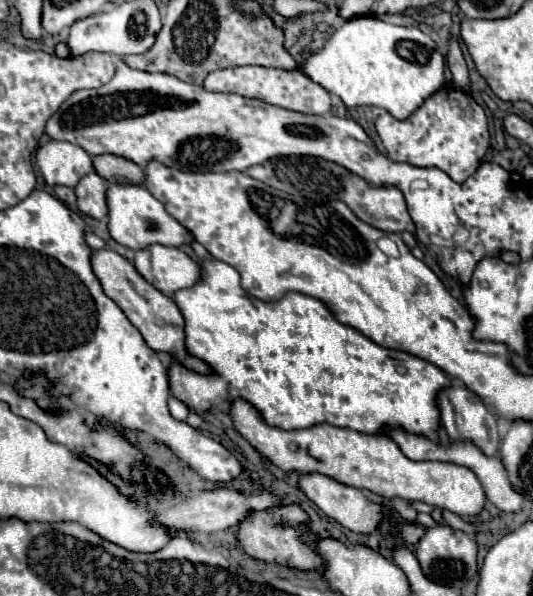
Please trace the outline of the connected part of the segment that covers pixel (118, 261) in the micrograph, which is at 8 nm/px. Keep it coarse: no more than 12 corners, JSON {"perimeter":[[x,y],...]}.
{"perimeter":[[113,250],[91,254],[103,292],[149,348],[201,374],[175,302]]}

